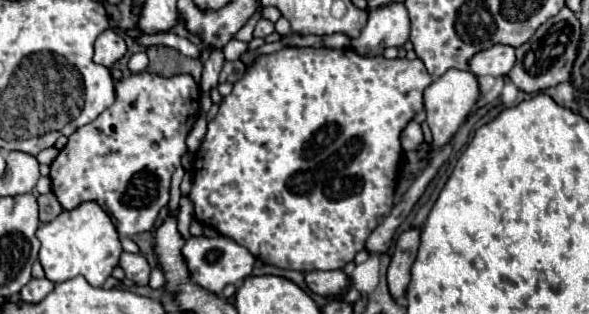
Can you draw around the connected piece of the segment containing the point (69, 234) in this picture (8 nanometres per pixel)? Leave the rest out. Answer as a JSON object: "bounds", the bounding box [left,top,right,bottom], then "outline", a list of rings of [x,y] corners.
{"bounds":[37,204,123,286],"outline":[[[81,204],[81,208],[75,208],[73,212],[61,212],[53,222],[39,226],[37,238],[41,242],[39,262],[43,264],[45,278],[53,284],[83,276],[91,286],[103,286],[123,252],[119,234],[113,228],[109,214],[99,204]]]}

